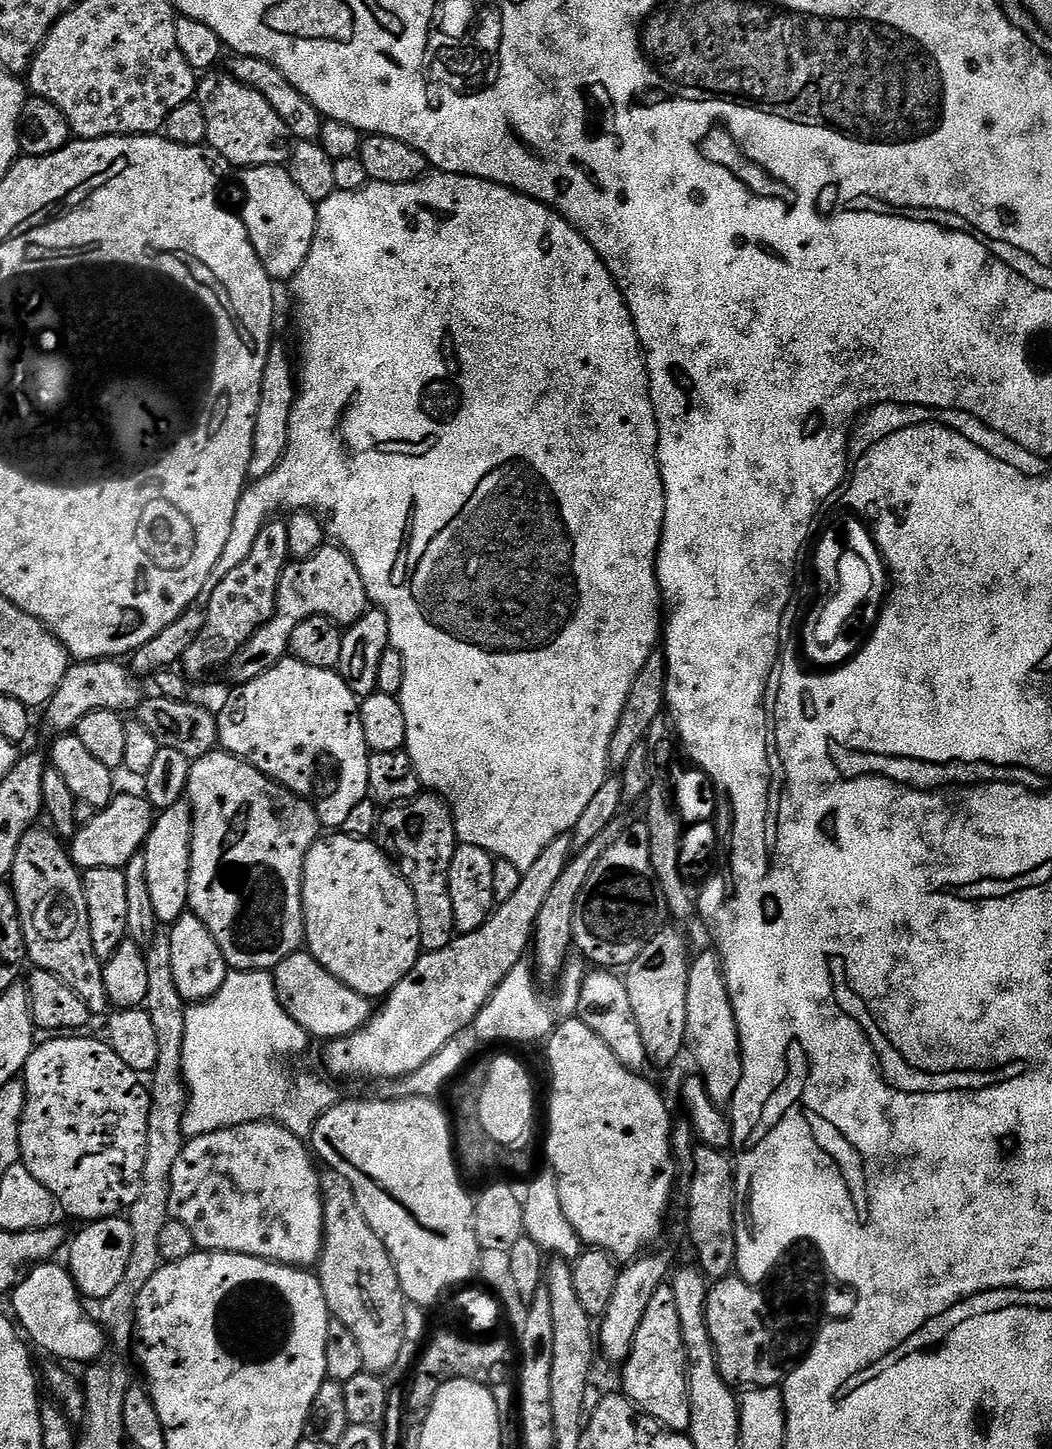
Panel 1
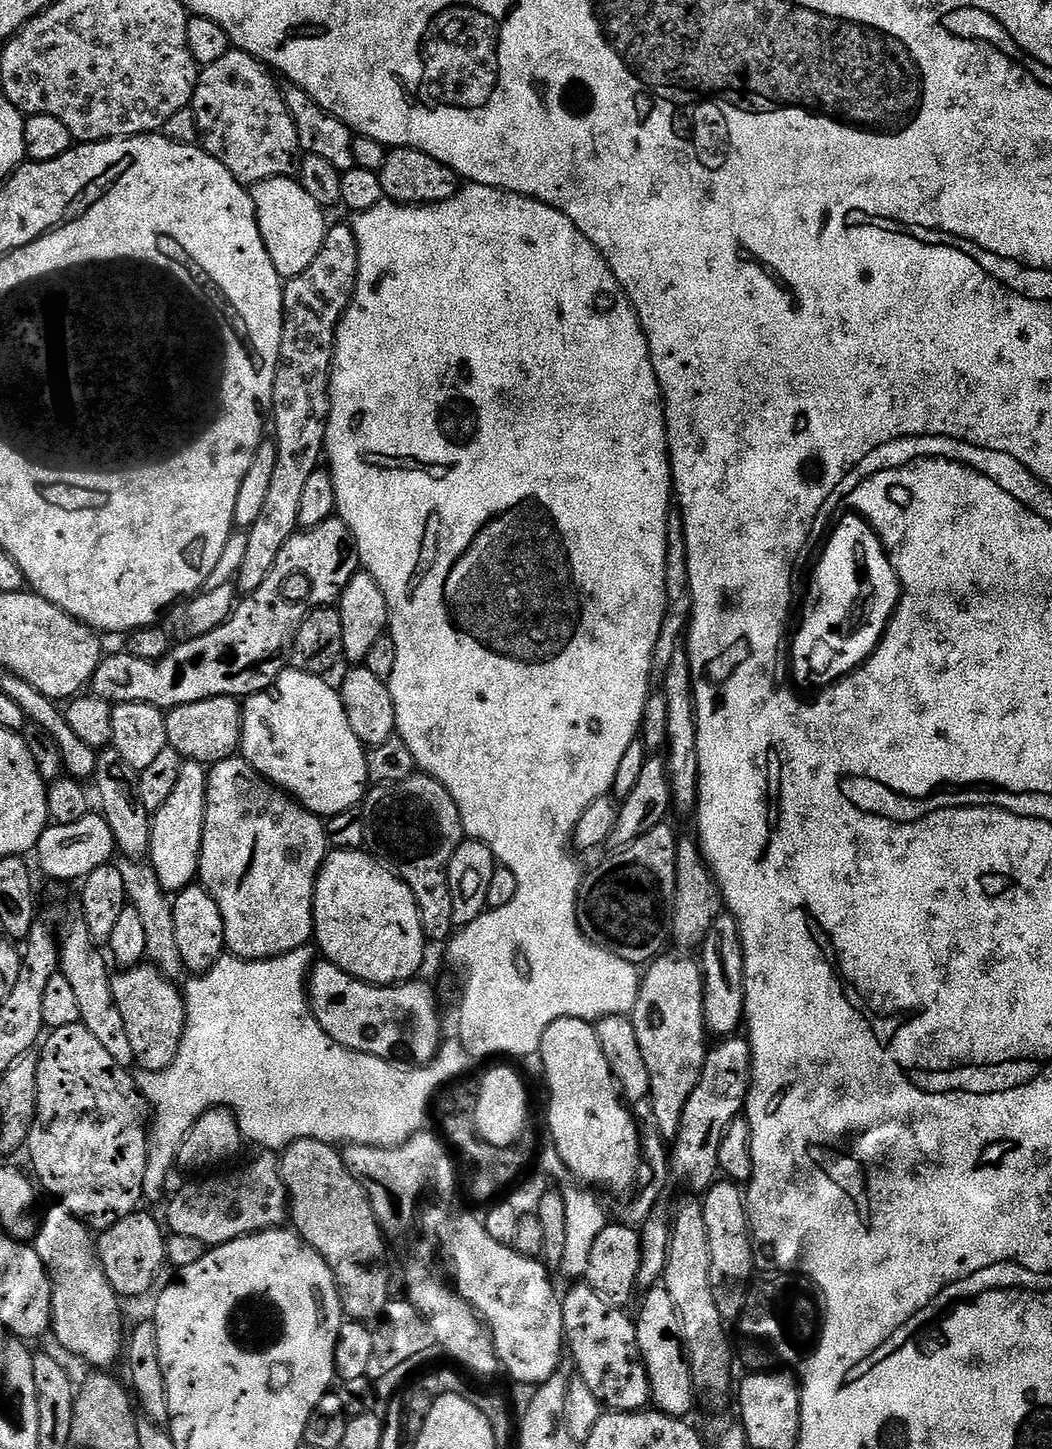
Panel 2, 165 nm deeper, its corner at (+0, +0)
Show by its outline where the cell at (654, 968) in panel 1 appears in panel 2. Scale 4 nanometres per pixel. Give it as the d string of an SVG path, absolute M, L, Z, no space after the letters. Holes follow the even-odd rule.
M695 839L676 841L676 893L672 907L671 939L676 939L677 949L692 950L703 944L706 930L710 930L712 920L718 918L725 911L724 899L720 887L712 877L712 869L704 859L700 845Z

